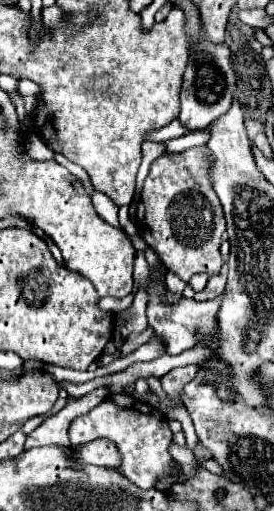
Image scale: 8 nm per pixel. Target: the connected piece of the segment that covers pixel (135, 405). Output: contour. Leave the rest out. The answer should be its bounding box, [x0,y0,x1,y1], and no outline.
[70,394,172,488]

